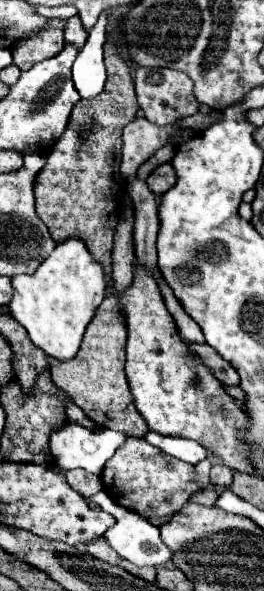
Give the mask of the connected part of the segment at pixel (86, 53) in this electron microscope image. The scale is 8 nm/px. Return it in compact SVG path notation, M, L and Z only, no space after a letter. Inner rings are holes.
M102 16L98 24L88 32L88 42L74 60L72 76L76 90L82 98L94 98L104 90L106 68L102 60L102 46L106 40L106 18Z

